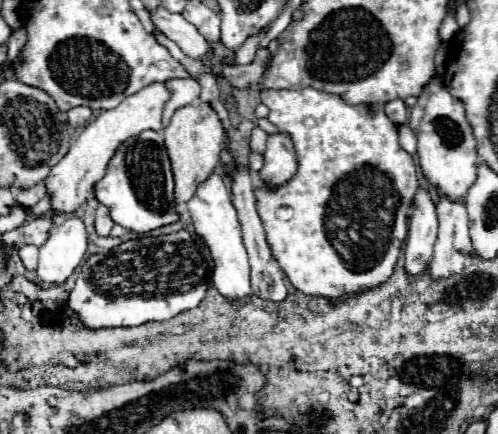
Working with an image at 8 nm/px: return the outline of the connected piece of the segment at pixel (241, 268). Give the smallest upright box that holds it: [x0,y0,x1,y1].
[188,171,252,301]

